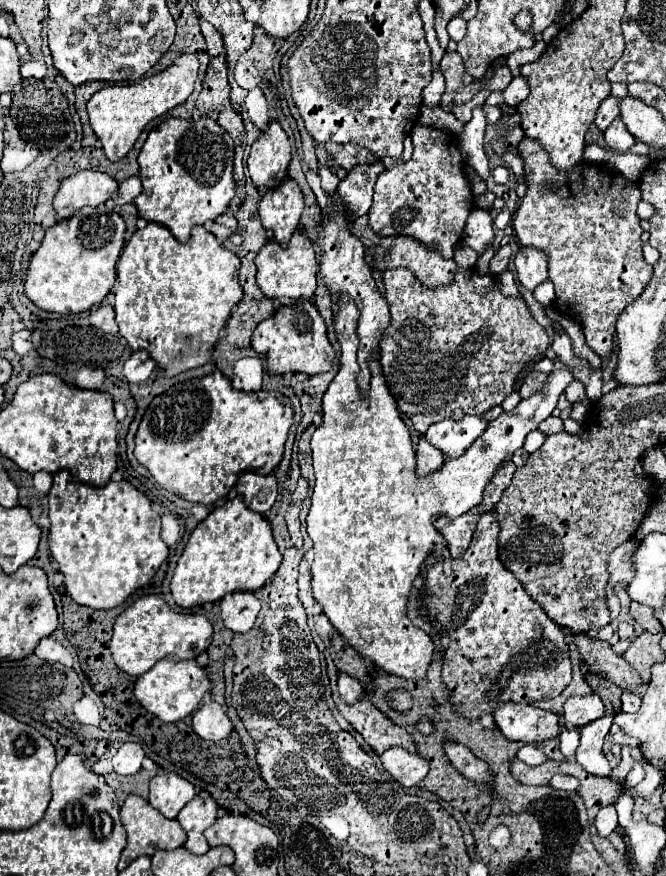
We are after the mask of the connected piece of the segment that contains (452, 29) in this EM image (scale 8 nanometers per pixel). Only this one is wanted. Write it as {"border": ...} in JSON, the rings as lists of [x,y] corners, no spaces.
{"border":[[[454,16],[450,22],[448,22],[448,34],[454,42],[462,40],[466,36],[466,22],[460,18],[460,16]]]}

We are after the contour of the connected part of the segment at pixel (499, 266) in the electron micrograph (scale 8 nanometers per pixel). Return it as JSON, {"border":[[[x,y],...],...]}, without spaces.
{"border":[[[506,244],[506,246],[500,246],[498,252],[494,254],[494,258],[490,260],[490,272],[496,276],[502,270],[506,270],[508,264],[510,264],[510,246]]]}

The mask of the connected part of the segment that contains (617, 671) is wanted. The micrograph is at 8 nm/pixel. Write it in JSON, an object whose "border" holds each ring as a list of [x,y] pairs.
{"border":[[[570,632],[574,636],[576,648],[582,656],[582,660],[590,666],[590,672],[600,674],[620,686],[628,692],[642,692],[640,676],[628,666],[628,662],[612,650],[608,642],[602,642],[598,638],[588,638],[582,632]]]}

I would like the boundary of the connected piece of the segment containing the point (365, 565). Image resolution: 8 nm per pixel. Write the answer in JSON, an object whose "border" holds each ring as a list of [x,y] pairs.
{"border":[[[350,298],[340,300],[338,314],[334,318],[338,344],[342,348],[340,370],[324,394],[324,420],[312,434],[316,484],[312,492],[312,506],[306,518],[308,536],[314,540],[316,552],[312,562],[312,592],[336,632],[346,640],[348,646],[358,652],[360,658],[368,658],[378,670],[386,674],[394,674],[404,680],[420,680],[430,668],[434,644],[424,630],[410,622],[406,608],[412,584],[420,574],[420,566],[426,562],[426,558],[436,546],[446,546],[444,536],[436,532],[432,520],[436,516],[456,520],[458,516],[480,504],[484,488],[488,480],[492,480],[492,476],[496,474],[496,468],[500,468],[504,460],[512,458],[514,452],[522,448],[526,434],[536,430],[538,424],[552,414],[560,394],[574,380],[574,376],[568,366],[550,372],[542,390],[534,392],[526,400],[520,400],[512,412],[502,412],[496,420],[490,420],[488,428],[484,430],[484,436],[480,436],[480,440],[476,440],[466,450],[466,454],[458,458],[446,456],[442,468],[432,472],[432,476],[420,478],[416,472],[416,454],[410,442],[410,432],[400,418],[392,394],[386,388],[378,360],[370,362],[372,378],[368,396],[362,396],[356,386],[356,320],[356,304]]]}

